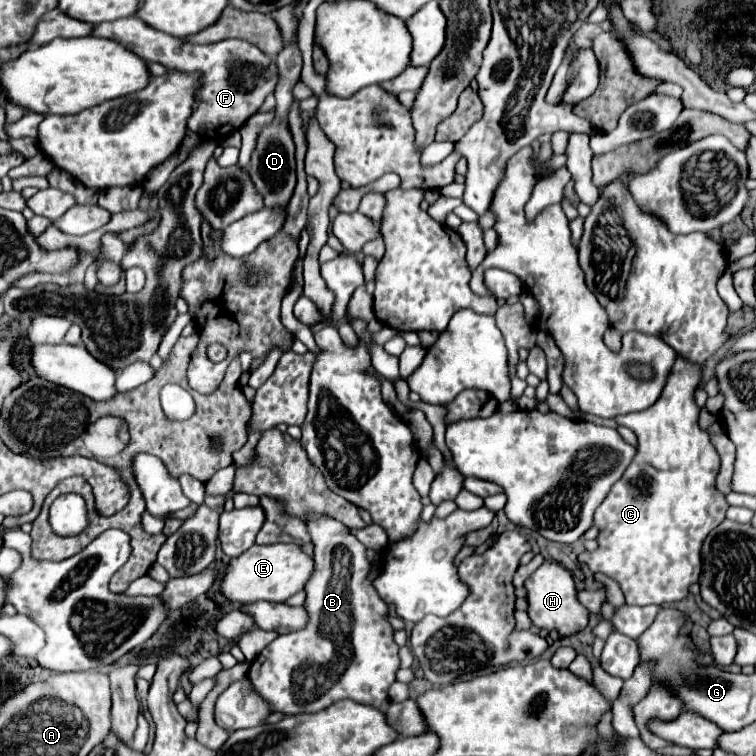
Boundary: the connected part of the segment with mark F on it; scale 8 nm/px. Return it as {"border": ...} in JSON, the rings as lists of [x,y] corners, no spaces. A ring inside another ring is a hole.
{"border":[[[127,16],[111,22],[101,22],[93,26],[91,36],[101,36],[115,40],[129,48],[133,54],[147,62],[161,62],[165,68],[177,68],[183,72],[201,70],[203,80],[197,92],[195,112],[189,120],[189,130],[203,140],[221,142],[227,134],[239,130],[245,120],[249,120],[265,102],[267,94],[275,90],[277,84],[277,64],[265,52],[247,44],[245,40],[221,40],[215,44],[185,44],[179,38],[165,36],[163,32],[141,24],[137,16]]]}

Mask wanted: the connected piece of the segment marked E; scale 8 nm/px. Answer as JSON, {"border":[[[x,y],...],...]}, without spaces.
{"border":[[[253,544],[247,552],[231,558],[221,576],[221,594],[231,602],[285,602],[307,582],[313,572],[313,558],[305,556],[295,544]]]}

